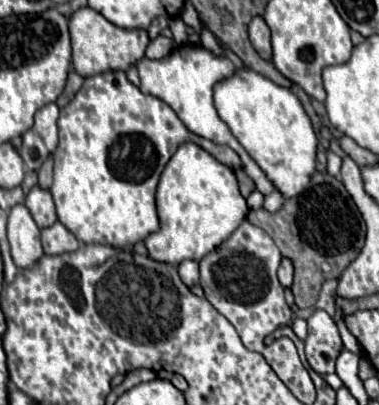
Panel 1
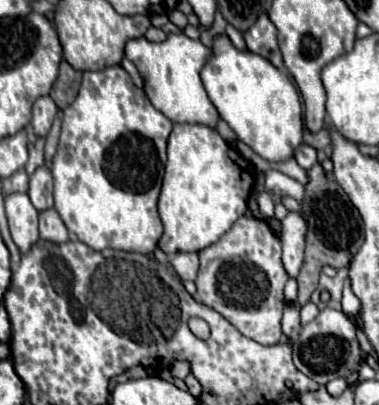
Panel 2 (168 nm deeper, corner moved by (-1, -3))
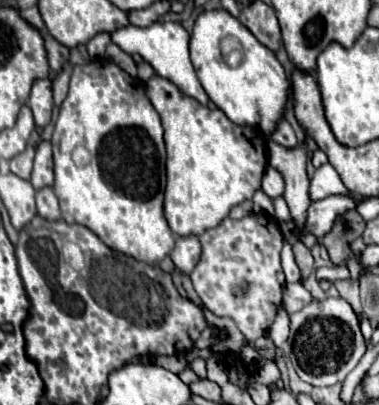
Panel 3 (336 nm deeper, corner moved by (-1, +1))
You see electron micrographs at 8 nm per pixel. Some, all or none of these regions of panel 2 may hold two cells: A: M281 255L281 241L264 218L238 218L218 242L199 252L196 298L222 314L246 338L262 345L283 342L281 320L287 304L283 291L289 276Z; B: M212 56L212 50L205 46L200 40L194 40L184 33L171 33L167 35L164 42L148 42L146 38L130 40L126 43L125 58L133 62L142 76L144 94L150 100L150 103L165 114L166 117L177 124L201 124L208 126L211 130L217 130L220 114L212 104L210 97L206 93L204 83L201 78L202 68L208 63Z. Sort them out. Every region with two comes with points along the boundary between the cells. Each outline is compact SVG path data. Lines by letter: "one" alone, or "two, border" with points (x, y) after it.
A: one
B: one

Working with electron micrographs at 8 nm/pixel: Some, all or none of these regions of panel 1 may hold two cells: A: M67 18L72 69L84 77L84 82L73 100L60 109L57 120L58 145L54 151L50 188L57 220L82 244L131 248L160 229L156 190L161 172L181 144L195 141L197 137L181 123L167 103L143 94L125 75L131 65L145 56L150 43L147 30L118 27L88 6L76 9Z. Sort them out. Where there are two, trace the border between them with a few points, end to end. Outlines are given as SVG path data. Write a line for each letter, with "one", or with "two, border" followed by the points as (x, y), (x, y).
A: two, border (124, 72), (121, 69), (110, 69), (84, 78)

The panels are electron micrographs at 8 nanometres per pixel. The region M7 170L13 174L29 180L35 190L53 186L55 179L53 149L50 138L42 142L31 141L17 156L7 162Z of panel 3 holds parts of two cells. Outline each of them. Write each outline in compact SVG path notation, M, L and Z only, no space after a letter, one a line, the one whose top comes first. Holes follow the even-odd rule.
M50 138L36 142L35 145L35 158L29 181L35 190L45 188L45 186L53 186L55 179L54 162L53 162L53 149Z
M34 141L27 143L24 151L7 162L7 170L12 171L12 173L19 176L19 178L29 180L35 158L35 145L36 142Z

